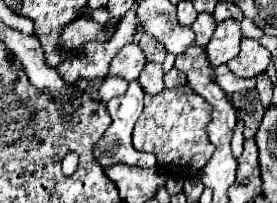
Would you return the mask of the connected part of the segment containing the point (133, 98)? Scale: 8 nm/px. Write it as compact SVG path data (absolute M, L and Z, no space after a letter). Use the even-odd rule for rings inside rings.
M136 80L130 82L128 92L124 96L112 98L106 106L108 106L108 112L110 112L110 116L112 116L114 122L104 132L104 136L100 138L100 142L96 142L96 146L94 146L94 160L102 168L110 168L114 164L128 164L128 166L140 166L140 168L156 166L156 158L154 156L142 154L142 152L134 150L134 146L132 146L132 130L134 130L134 124L136 124L138 116L142 114L142 108L144 108L144 92L142 92L142 86Z

